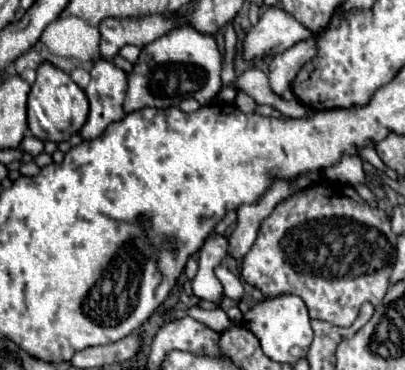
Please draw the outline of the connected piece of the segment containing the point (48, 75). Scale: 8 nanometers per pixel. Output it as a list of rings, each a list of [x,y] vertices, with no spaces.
[[[52,64],[38,66],[36,82],[32,84],[28,96],[28,128],[40,140],[62,142],[80,132],[88,118],[88,98],[82,88],[78,88],[64,70]]]

